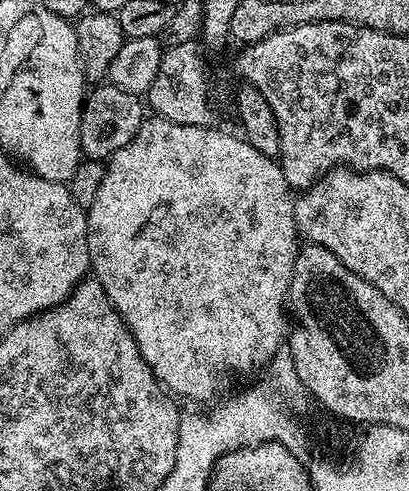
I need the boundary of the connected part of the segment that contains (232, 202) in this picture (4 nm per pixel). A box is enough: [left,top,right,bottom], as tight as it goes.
[88,117,298,405]

